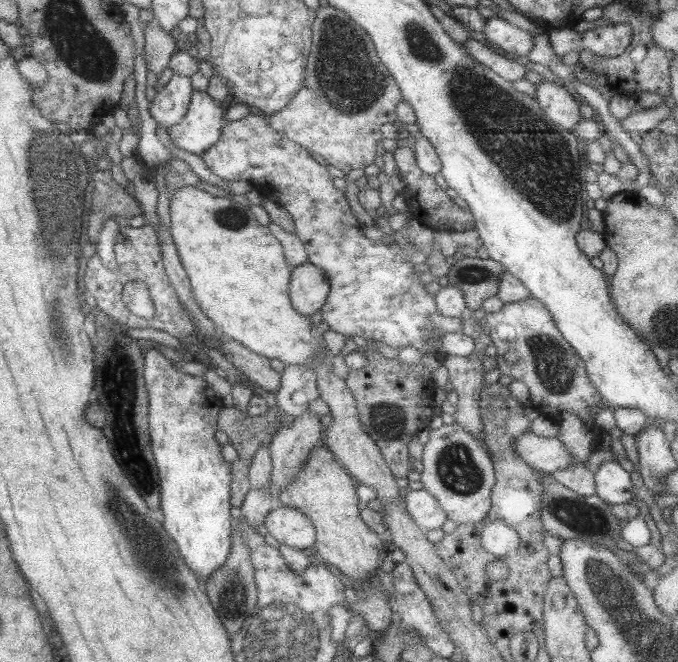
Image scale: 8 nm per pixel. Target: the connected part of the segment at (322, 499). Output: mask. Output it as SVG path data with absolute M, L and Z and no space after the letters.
M320 444L310 450L307 460L302 464L294 481L280 490L278 505L295 508L311 521L316 532L313 545L322 558L322 564L332 568L348 584L361 584L367 588L369 583L367 580L375 575L379 555L385 554L389 547L380 535L373 532L361 520L360 509L357 507L357 503L360 501L356 495L357 485L355 479L336 461L333 453Z

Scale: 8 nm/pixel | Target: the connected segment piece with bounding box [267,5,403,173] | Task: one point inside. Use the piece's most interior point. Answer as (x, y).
(347, 95)

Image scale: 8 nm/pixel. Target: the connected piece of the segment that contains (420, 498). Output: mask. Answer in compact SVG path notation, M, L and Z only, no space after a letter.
M425 489L403 492L402 503L413 522L425 532L437 530L445 522L446 516L439 503Z

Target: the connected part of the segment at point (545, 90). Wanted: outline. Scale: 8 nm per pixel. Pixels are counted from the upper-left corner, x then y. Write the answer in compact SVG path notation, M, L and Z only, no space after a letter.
M545 77L535 88L535 96L543 114L565 130L572 131L575 123L581 120L578 102L573 98L573 91L551 77Z

